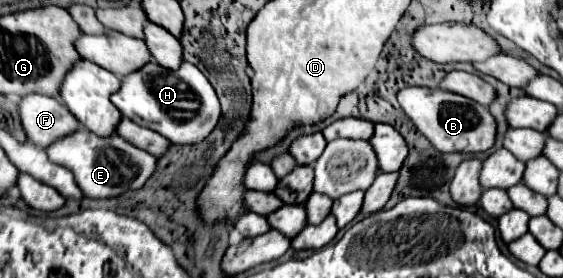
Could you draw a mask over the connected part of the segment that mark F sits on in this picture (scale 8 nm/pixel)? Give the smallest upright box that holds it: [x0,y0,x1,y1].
[20,95,80,149]

